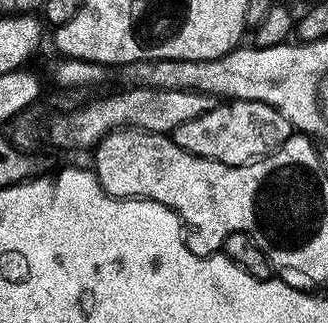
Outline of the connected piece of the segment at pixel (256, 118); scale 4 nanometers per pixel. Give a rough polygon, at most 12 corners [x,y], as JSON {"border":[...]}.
{"border":[[229,101],[173,132],[191,155],[231,167],[294,136],[275,107]]}

